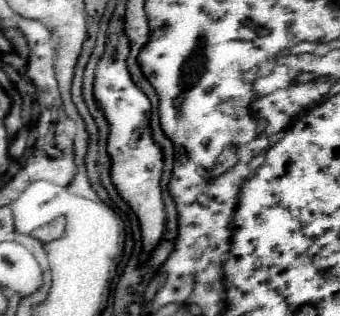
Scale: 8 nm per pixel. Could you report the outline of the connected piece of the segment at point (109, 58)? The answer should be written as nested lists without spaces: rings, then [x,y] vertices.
[[[107,31],[105,53],[95,69],[93,97],[109,123],[109,137],[107,137],[107,153],[111,157],[109,175],[123,201],[133,209],[133,213],[139,219],[141,241],[143,241],[141,263],[147,263],[151,251],[159,245],[163,237],[165,211],[163,211],[163,199],[159,187],[163,161],[161,161],[161,147],[157,147],[157,143],[153,143],[151,139],[151,103],[145,97],[145,93],[139,91],[137,85],[129,79],[129,71],[125,67],[127,55],[129,55],[129,41],[125,39],[125,33]]]

